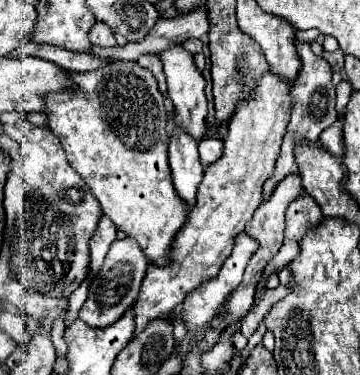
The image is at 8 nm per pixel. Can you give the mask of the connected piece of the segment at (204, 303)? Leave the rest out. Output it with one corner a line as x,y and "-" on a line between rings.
241,232
241,234
235,238
233,252
231,252
231,256
225,260
225,264
221,266
219,274
217,274
215,278
211,278
211,280
203,282
203,284
201,284
197,290
193,290
191,294
187,294
187,300
183,302
183,304
185,304
183,320
185,320
185,328
187,328
189,332
193,332
197,340
203,338
203,334
205,334
205,330
207,330
211,318
215,318
215,314
217,314
217,308
221,308
223,302
227,300
227,296
241,284
241,280
243,280
243,270
245,270
247,262
251,260
251,256
257,252
257,248
259,248
259,246
257,246
257,240
251,238
247,232

